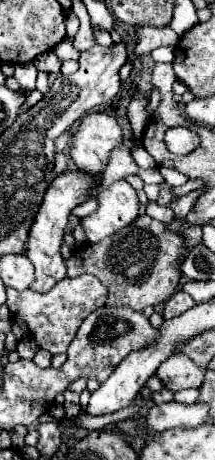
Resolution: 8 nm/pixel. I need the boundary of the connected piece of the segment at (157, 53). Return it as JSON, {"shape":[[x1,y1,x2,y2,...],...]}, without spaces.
{"shape":[[162,46,153,50,151,56,155,62,173,62,175,58,174,50,174,47]]}

